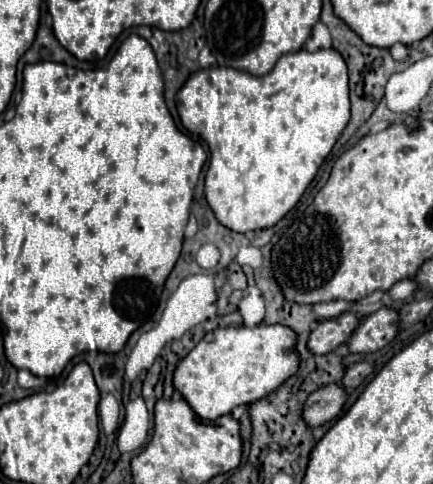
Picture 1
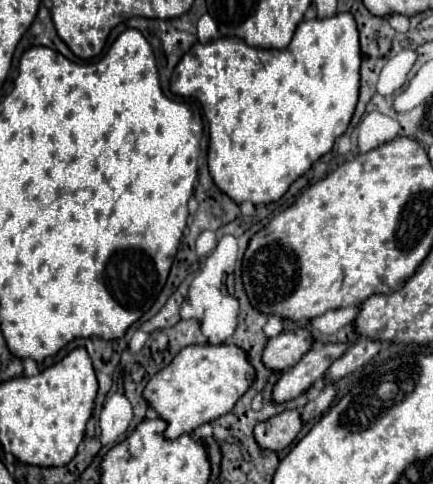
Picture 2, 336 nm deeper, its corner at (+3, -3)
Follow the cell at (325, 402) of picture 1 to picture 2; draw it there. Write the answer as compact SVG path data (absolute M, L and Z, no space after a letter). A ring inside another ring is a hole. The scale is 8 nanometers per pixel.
M289 409L289 411L277 413L275 417L271 417L267 421L257 423L255 439L263 449L281 451L293 443L293 439L301 431L301 427L303 427L301 413L297 409Z

